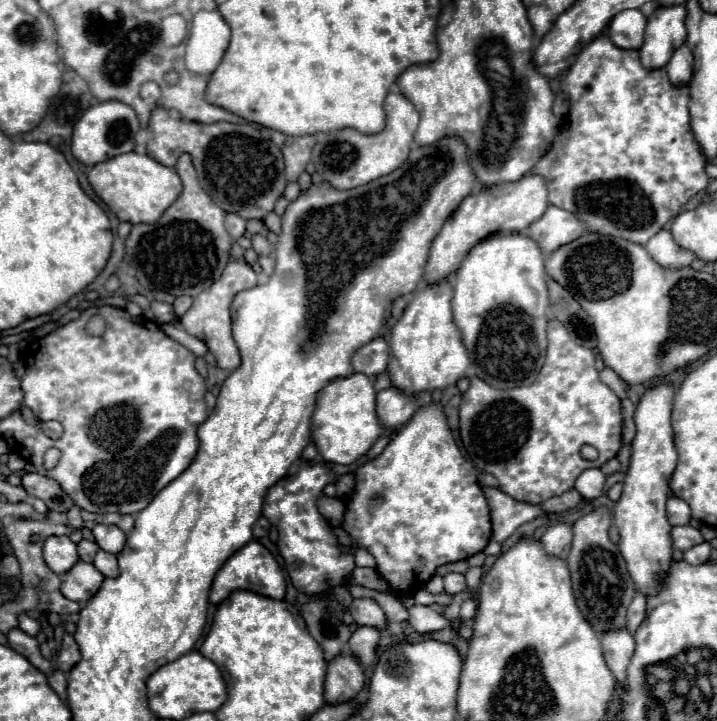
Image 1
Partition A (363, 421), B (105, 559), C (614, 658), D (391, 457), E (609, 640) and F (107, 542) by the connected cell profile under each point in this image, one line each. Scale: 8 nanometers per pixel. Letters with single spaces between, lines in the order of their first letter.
A
B
C E
D
F

